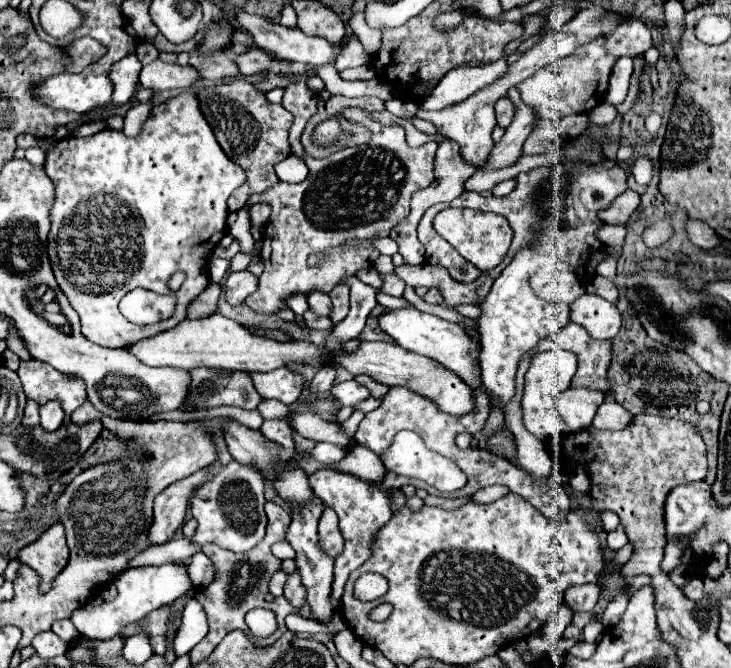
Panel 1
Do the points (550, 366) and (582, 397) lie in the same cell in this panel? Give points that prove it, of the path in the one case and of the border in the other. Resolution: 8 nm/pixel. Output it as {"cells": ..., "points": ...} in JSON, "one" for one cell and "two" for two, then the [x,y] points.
{"cells":"two","points":[[569,433],[567,425],[560,419],[560,416],[557,414],[556,397],[561,392],[564,392],[565,390],[567,390],[567,388],[571,387]]}

